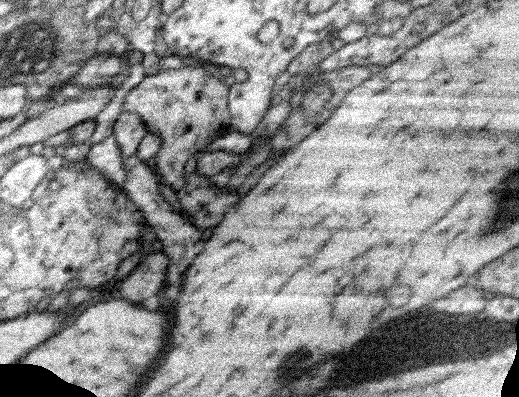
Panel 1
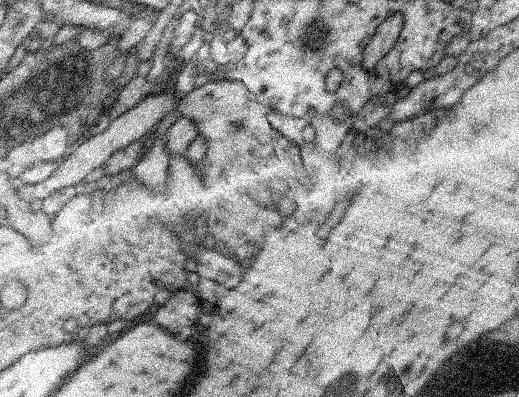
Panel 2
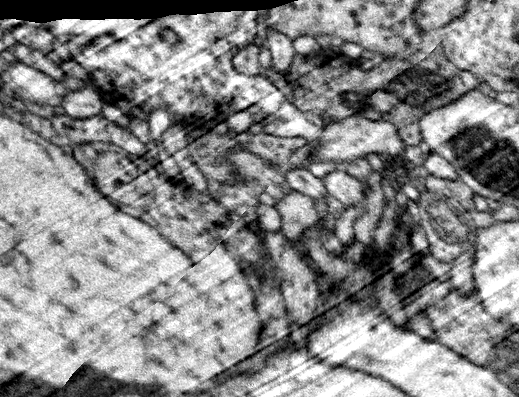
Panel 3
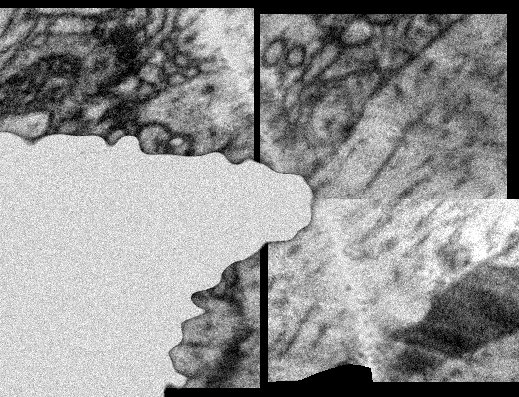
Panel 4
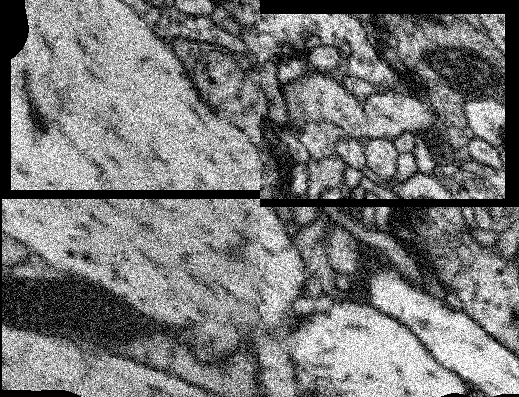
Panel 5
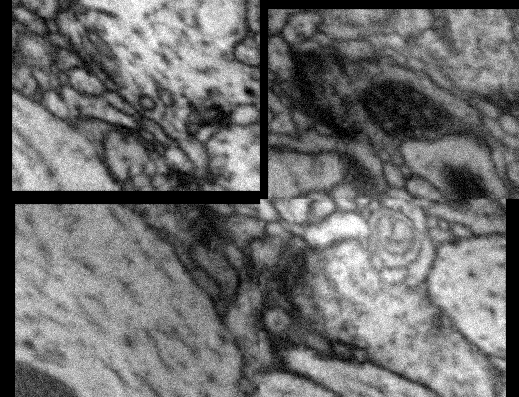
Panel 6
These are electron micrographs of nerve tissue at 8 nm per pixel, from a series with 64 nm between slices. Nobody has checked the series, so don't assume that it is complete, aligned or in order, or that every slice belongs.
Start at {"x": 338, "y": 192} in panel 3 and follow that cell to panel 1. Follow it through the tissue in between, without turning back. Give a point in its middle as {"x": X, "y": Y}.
{"x": 127, "y": 130}

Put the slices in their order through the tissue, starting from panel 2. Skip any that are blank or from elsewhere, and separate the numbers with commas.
2, 1, 4, 6, 5, 3

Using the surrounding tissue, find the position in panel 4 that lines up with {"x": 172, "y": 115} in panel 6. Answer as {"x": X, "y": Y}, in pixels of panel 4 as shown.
{"x": 270, "y": 75}

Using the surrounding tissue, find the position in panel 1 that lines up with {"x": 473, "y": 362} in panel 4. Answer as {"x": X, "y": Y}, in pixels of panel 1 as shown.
{"x": 401, "y": 386}

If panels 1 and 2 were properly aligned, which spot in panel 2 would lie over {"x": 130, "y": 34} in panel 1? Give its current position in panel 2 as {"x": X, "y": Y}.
{"x": 175, "y": 52}

